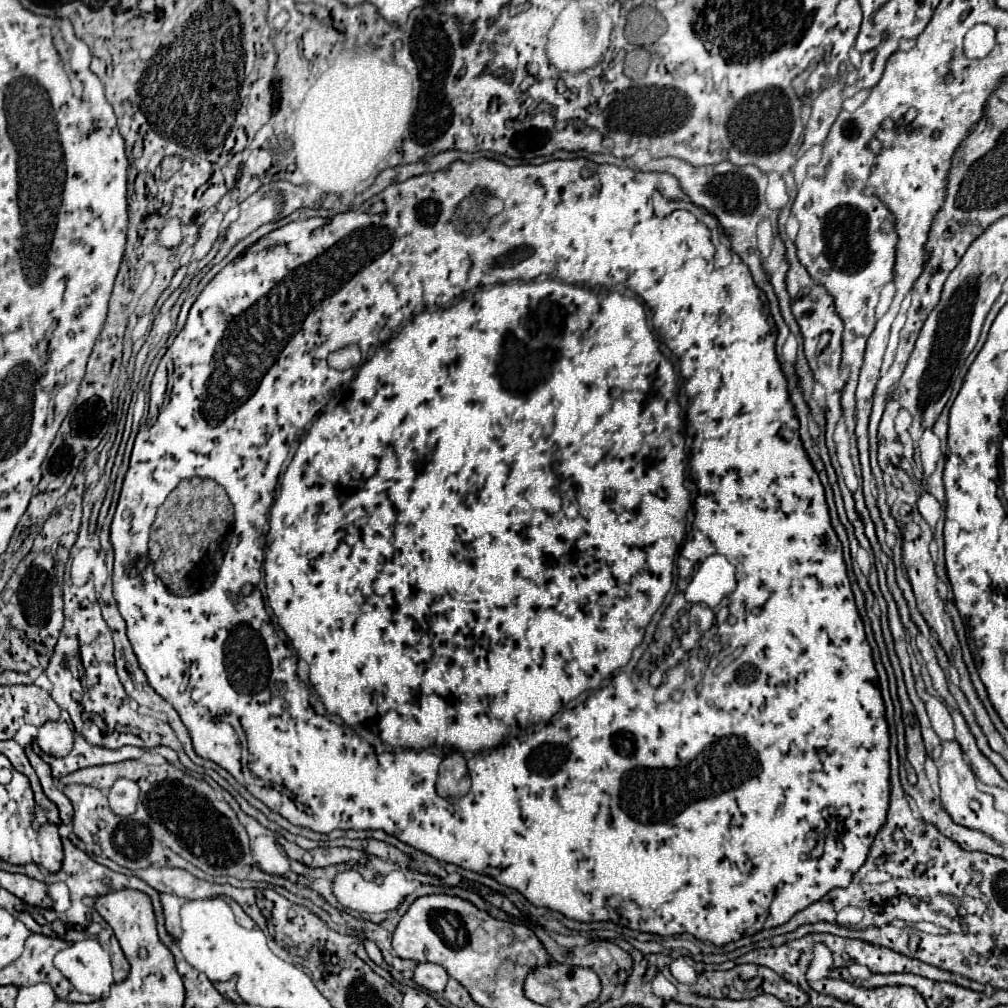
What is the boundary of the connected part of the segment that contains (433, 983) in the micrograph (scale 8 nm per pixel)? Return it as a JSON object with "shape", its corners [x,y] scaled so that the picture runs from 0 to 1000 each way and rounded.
{"shape":[[[417,955],[411,963],[411,975],[427,985],[438,985],[444,975],[444,965],[433,955]]]}

